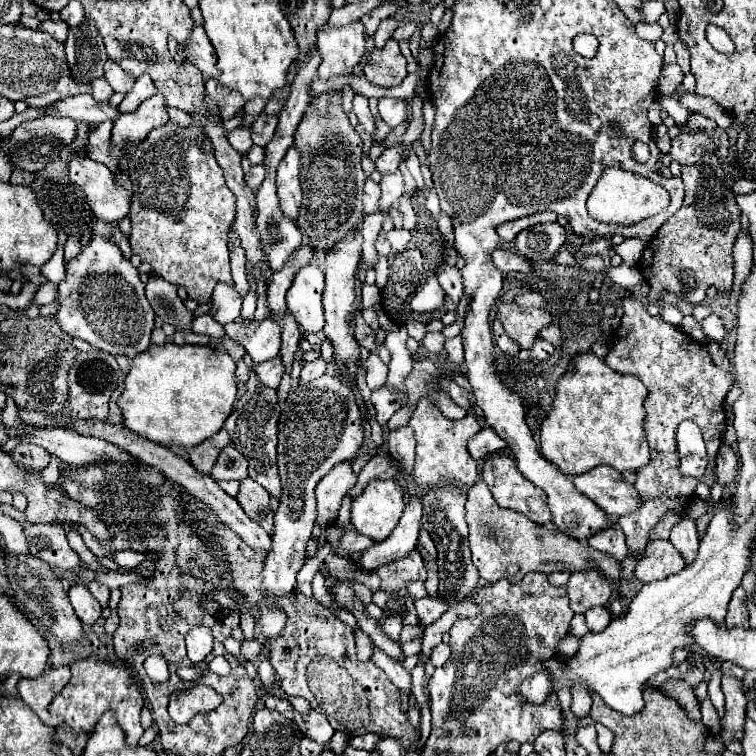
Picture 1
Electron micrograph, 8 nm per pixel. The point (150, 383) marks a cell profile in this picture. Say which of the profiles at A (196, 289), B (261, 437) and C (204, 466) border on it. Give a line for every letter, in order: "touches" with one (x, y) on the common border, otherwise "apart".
A: apart
B: touches (231, 409)
C: touches (205, 439)

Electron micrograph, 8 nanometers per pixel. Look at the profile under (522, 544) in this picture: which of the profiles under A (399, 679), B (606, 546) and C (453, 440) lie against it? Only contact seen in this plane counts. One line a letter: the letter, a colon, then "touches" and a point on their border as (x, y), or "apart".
A: apart
B: touches (602, 551)
C: touches (473, 483)

